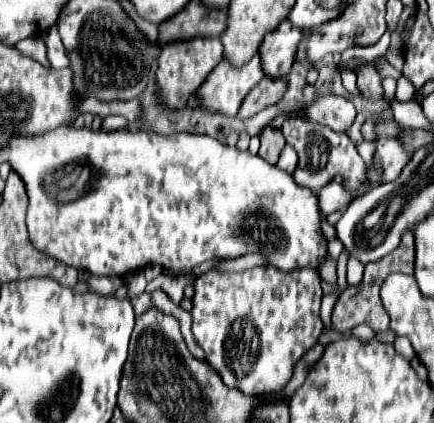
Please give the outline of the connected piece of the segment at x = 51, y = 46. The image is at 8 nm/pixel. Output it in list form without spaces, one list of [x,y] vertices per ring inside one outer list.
[[[52,26],[50,30],[46,30],[42,34],[42,38],[44,38],[44,44],[48,48],[48,60],[50,60],[52,68],[64,68],[64,66],[68,66],[68,56],[66,56],[66,50],[62,46],[62,40],[58,36],[56,26]]]

